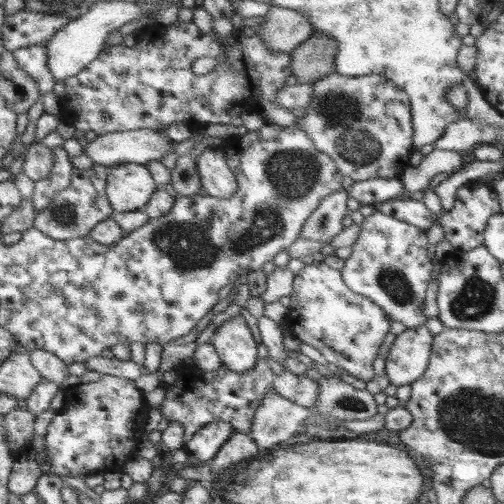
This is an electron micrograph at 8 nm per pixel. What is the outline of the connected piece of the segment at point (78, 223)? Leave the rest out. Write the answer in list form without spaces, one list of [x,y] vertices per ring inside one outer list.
[[[95,164],[90,170],[75,168],[72,186],[57,192],[52,204],[39,212],[35,227],[56,239],[70,240],[91,234],[98,223],[112,219],[117,211],[110,202],[107,186],[111,168]]]

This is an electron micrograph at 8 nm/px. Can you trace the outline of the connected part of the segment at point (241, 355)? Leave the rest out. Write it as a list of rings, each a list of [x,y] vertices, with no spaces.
[[[242,314],[222,323],[209,343],[215,348],[222,364],[237,373],[249,371],[257,363],[256,342]]]

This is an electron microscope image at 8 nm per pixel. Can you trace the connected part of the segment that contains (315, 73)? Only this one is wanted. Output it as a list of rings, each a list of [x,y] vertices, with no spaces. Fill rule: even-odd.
[[[315,31],[292,52],[292,75],[299,84],[312,84],[336,72],[338,43],[322,31]]]

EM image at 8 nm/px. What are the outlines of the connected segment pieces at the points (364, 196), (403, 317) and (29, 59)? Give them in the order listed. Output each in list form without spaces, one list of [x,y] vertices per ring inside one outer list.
[[[402,177],[388,179],[370,179],[354,181],[352,187],[346,190],[350,197],[354,197],[362,205],[383,203],[390,199],[403,198],[406,196]]]
[[[375,210],[372,215],[365,216],[361,222],[361,230],[352,253],[341,268],[341,275],[346,286],[356,294],[372,300],[389,318],[400,321],[405,327],[413,329],[425,325],[428,317],[424,315],[426,288],[431,280],[433,261],[428,258],[427,231],[398,220],[396,217]]]
[[[42,44],[20,48],[14,52],[20,68],[29,72],[31,76],[38,82],[42,94],[50,93],[56,88],[57,80],[54,73],[48,66],[48,48]]]

